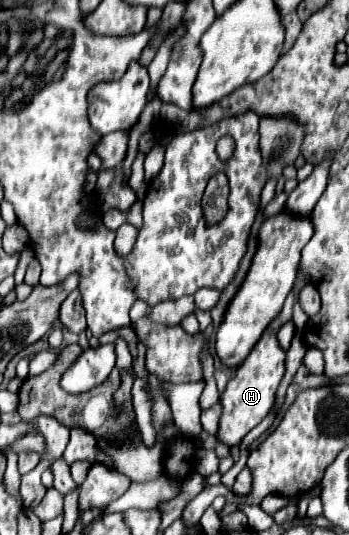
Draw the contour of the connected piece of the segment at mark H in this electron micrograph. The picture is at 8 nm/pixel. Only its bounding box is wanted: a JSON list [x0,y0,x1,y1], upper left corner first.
[217,331,285,447]

